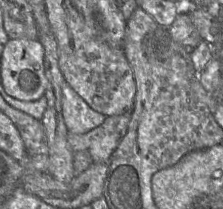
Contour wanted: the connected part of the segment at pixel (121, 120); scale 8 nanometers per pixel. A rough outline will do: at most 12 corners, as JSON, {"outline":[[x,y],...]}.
{"outline":[[131,111],[106,116],[86,133],[68,132],[73,152],[108,162],[127,133]]}

